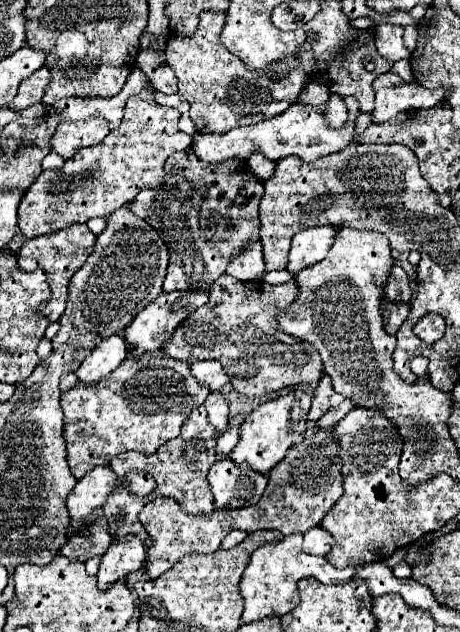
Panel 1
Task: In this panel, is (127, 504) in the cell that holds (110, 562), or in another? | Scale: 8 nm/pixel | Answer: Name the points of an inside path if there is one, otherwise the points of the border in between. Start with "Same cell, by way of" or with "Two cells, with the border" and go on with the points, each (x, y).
Two cells, with the border (114, 540), (119, 540), (128, 536), (135, 536), (141, 539), (141, 541), (144, 543), (144, 546), (147, 547)

